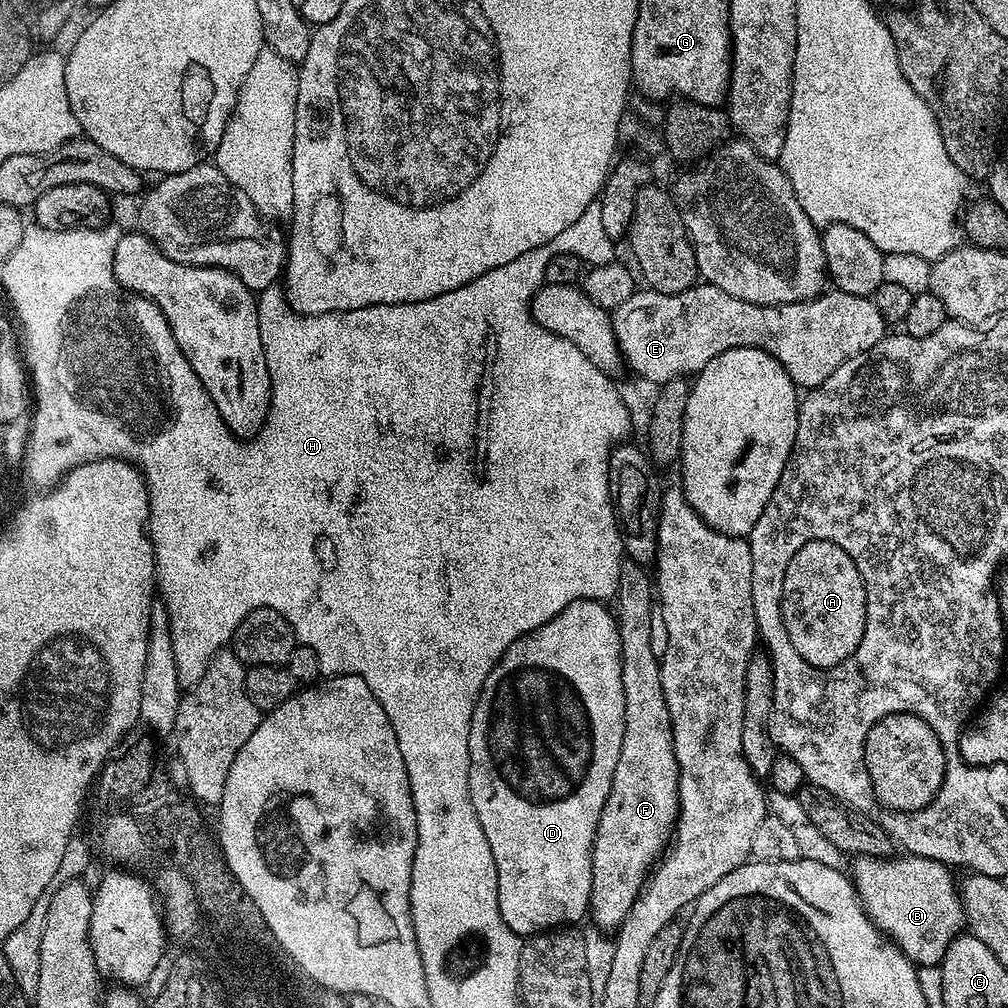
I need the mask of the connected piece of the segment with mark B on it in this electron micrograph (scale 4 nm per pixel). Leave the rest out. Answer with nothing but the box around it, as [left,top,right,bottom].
[850,854,966,965]

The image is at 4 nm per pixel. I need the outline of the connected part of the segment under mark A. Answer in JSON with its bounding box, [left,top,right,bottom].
[780,540,868,669]

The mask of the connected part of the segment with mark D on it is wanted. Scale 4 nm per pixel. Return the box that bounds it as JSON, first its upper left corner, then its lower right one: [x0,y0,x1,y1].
[468,600,624,938]

